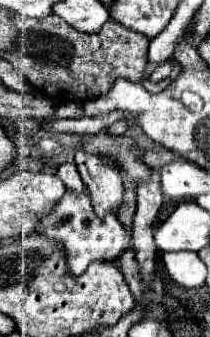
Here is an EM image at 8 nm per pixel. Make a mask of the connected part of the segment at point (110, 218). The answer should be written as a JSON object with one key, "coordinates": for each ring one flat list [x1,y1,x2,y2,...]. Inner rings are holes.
{"coordinates":[[65,191,65,197,61,197,49,213,39,217,33,231,39,235,47,235,49,239,61,243,67,269,73,277,81,275,87,269,87,265,93,261,117,263,121,255,131,247,131,233,125,231,115,211,109,211,103,217,97,217,93,211,89,193]]}

